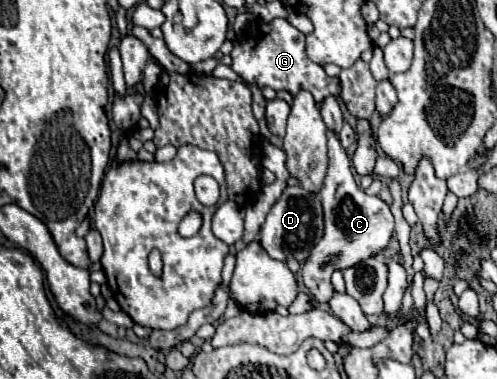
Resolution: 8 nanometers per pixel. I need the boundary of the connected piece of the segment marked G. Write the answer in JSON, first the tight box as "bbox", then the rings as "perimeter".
{"bbox":[232,19,340,103],"perimeter":[[[274,19],[270,23],[250,23],[248,29],[236,37],[234,49],[232,49],[232,69],[246,81],[254,81],[258,87],[270,85],[274,91],[286,89],[292,95],[298,93],[298,89],[306,89],[312,93],[316,103],[328,95],[338,95],[340,85],[338,79],[332,79],[324,73],[324,69],[316,63],[312,63],[306,57],[304,51],[304,35],[292,27],[286,19]]]}

